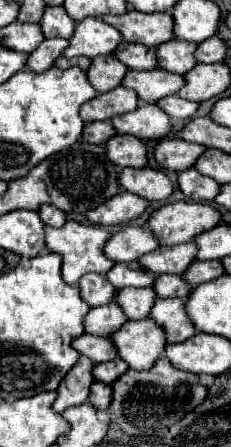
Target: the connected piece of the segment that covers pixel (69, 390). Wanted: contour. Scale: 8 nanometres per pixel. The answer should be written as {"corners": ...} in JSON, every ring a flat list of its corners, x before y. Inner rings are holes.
{"corners":[[82,356,76,364,74,370,70,370,70,374,66,374,66,378,60,382,56,394,58,398,54,400,54,410,64,412,70,406,78,406,84,404,88,400,88,392,90,392,90,384,94,382,90,370,92,370,92,362]]}

